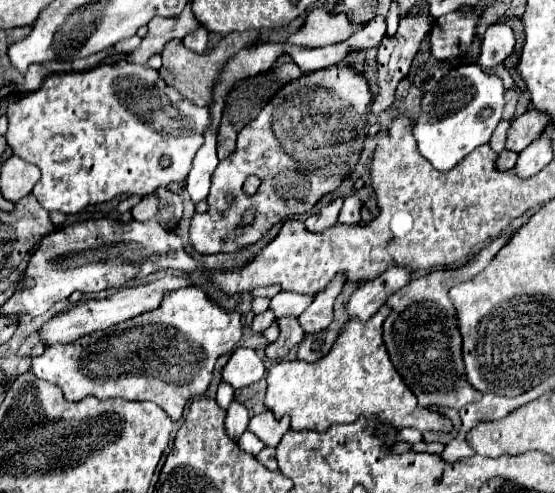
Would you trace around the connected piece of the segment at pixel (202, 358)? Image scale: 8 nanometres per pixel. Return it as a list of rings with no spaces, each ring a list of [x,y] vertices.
[[[195,286],[165,294],[159,308],[145,312],[141,316],[135,316],[125,324],[121,324],[119,328],[123,330],[103,336],[91,344],[85,344],[85,340],[77,340],[67,346],[53,344],[45,350],[45,354],[33,358],[31,370],[35,372],[37,378],[57,384],[63,390],[63,396],[71,402],[83,400],[89,394],[101,400],[115,398],[115,396],[121,396],[133,402],[149,400],[161,406],[173,420],[179,420],[187,400],[207,392],[217,358],[231,352],[243,334],[241,310],[233,310],[233,312],[223,310],[203,288],[195,288]]]

